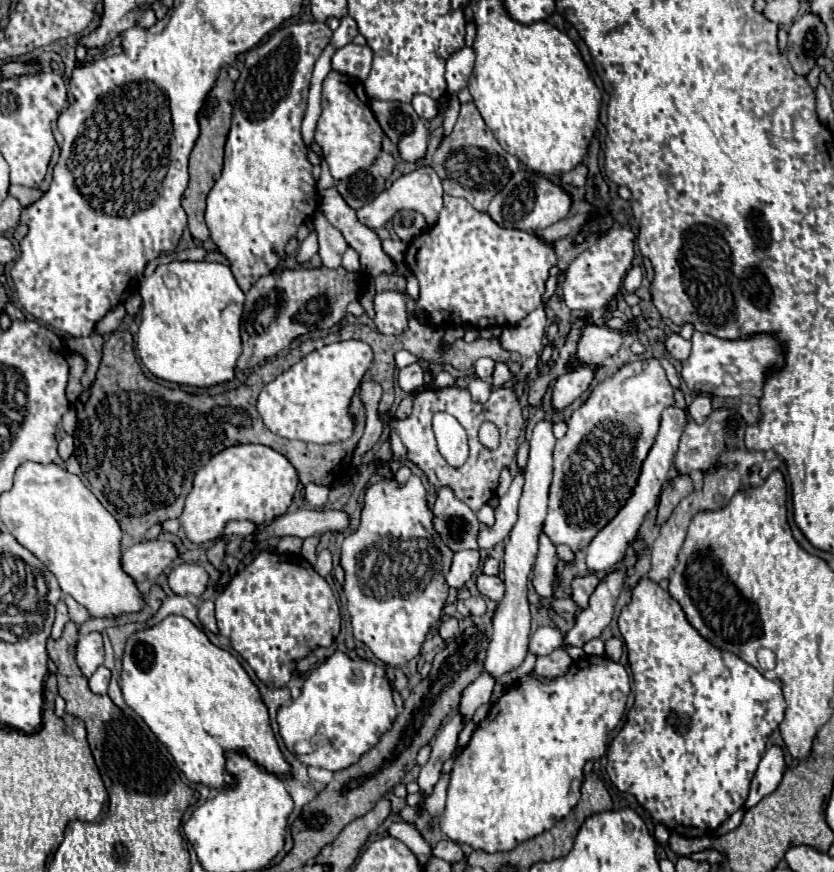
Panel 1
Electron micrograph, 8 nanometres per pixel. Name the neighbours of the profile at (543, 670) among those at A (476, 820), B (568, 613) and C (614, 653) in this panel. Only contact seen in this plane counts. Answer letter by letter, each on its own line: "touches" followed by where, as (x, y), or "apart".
A: touches (561, 675)
B: apart
C: apart

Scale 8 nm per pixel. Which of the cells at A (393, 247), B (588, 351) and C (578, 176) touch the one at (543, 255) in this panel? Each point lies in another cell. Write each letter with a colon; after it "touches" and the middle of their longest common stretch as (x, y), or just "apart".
A: touches (404, 252)
B: apart
C: apart

